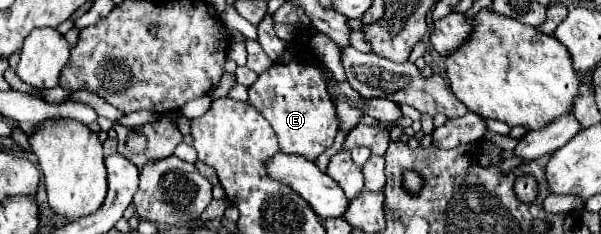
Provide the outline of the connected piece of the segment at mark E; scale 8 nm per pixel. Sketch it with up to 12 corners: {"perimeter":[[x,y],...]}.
{"perimeter":[[304,60],[272,64],[248,88],[280,150],[316,160],[338,118],[332,72]]}

